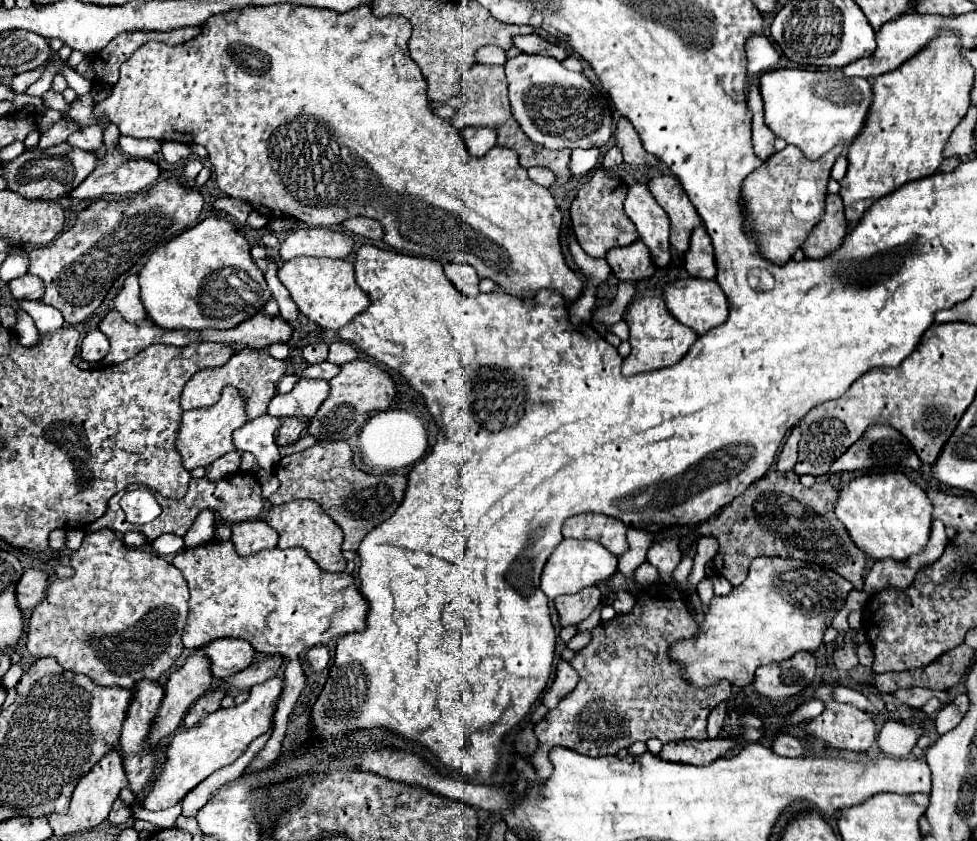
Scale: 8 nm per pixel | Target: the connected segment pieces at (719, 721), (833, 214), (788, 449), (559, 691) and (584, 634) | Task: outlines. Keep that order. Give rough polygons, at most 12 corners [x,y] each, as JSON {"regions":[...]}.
{"regions":[[[727,703],[711,711],[707,723],[707,739],[719,735],[725,717]],[[827,195],[825,215],[801,245],[805,257],[833,253],[847,235],[839,195]],[[799,425],[779,453],[777,469],[789,471],[797,463]],[[559,661],[557,677],[543,695],[549,709],[567,697],[579,683],[569,661]],[[581,631],[567,643],[573,651],[581,651],[591,641],[591,631]]]}

